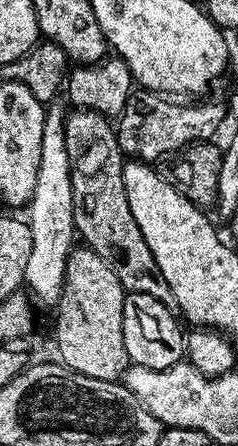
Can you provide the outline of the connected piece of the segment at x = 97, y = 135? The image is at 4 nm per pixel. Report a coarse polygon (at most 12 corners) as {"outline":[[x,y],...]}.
{"outline":[[99,112],[66,118],[74,230],[127,293],[174,295]]}

